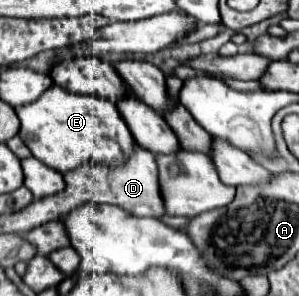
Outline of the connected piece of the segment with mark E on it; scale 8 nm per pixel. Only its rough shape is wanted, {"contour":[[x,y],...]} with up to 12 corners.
{"contour":[[52,86],[16,108],[34,158],[66,174],[120,166],[136,140],[116,104]]}

